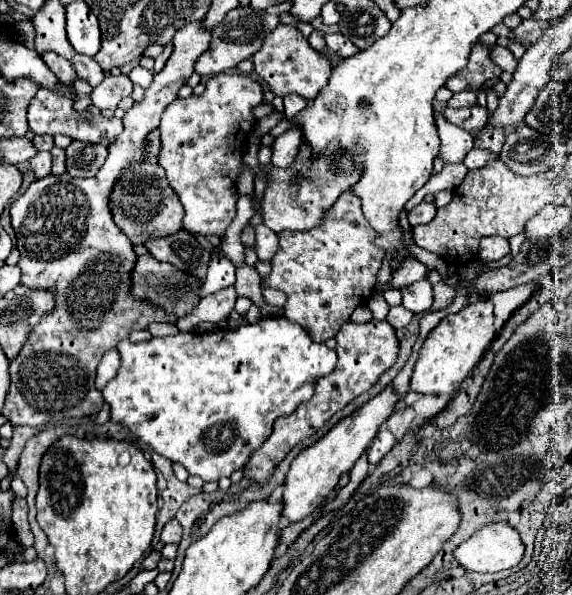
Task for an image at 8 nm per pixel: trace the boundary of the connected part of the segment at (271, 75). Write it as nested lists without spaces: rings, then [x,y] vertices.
[[[278,25],[276,33],[264,41],[262,49],[252,57],[254,71],[270,85],[270,91],[274,95],[286,95],[286,93],[298,93],[306,101],[312,101],[318,91],[328,83],[328,77],[332,73],[330,61],[314,51],[310,43],[302,37],[302,33],[292,25]]]

